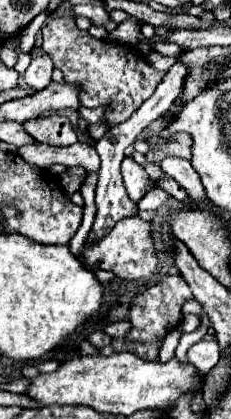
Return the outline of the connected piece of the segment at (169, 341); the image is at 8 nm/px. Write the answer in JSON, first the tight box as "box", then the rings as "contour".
{"box":[158,329,180,361],"contour":[[[176,329],[170,331],[170,333],[164,337],[164,343],[162,343],[162,347],[160,347],[160,355],[158,355],[158,357],[162,357],[162,361],[164,361],[164,359],[168,361],[168,359],[174,355],[174,351],[176,351],[178,341],[180,341],[180,333],[178,333]]]}

